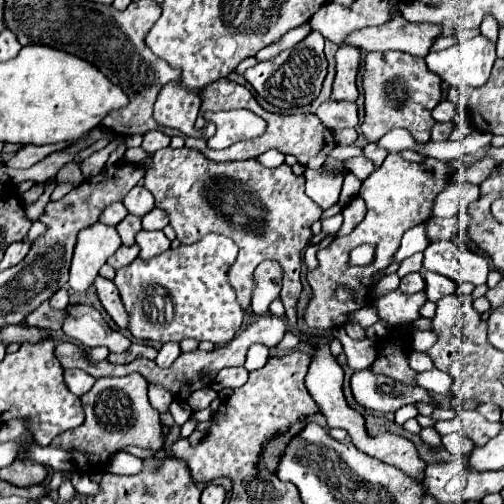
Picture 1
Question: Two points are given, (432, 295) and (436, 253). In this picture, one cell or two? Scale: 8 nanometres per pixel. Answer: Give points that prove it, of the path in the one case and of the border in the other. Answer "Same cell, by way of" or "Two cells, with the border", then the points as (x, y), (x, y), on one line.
Two cells, with the border (423, 272), (432, 271), (433, 273), (439, 273), (439, 275), (444, 275), (445, 277), (452, 279), (453, 281), (455, 281), (456, 284), (458, 284)

